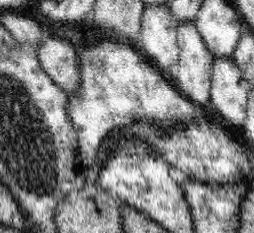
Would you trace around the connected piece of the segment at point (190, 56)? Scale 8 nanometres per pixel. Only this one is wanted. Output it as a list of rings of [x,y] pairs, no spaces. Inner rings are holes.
[[[194,21],[181,22],[177,30],[179,62],[168,73],[176,89],[198,107],[210,102],[211,68],[214,54],[210,52]]]

